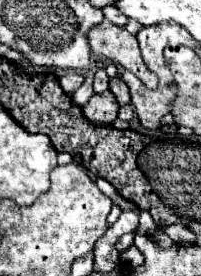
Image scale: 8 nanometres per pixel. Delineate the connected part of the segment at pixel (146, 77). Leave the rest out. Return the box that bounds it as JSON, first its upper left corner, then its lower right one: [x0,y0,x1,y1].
[88,19,158,89]

